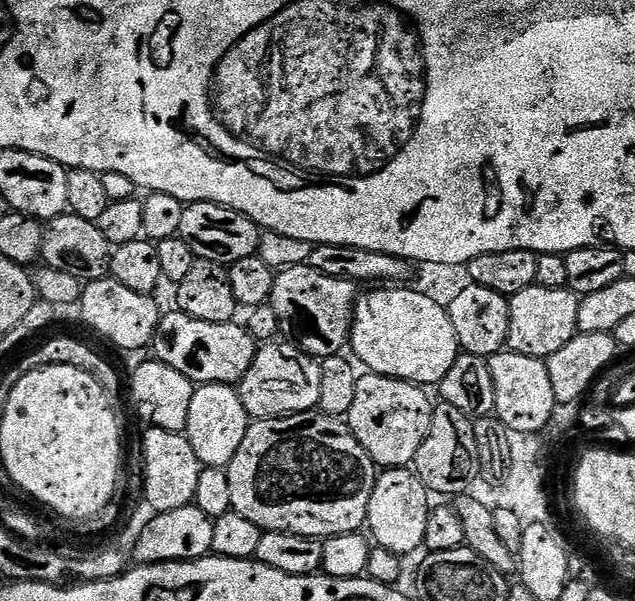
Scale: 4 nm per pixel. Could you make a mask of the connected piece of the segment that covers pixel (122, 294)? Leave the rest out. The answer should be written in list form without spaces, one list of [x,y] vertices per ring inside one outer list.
[[[111,276],[94,278],[84,287],[80,308],[82,323],[86,322],[101,338],[106,338],[113,346],[121,350],[141,350],[152,343],[161,323],[162,307],[157,307],[158,299],[151,294],[131,292],[124,284],[119,284]]]

